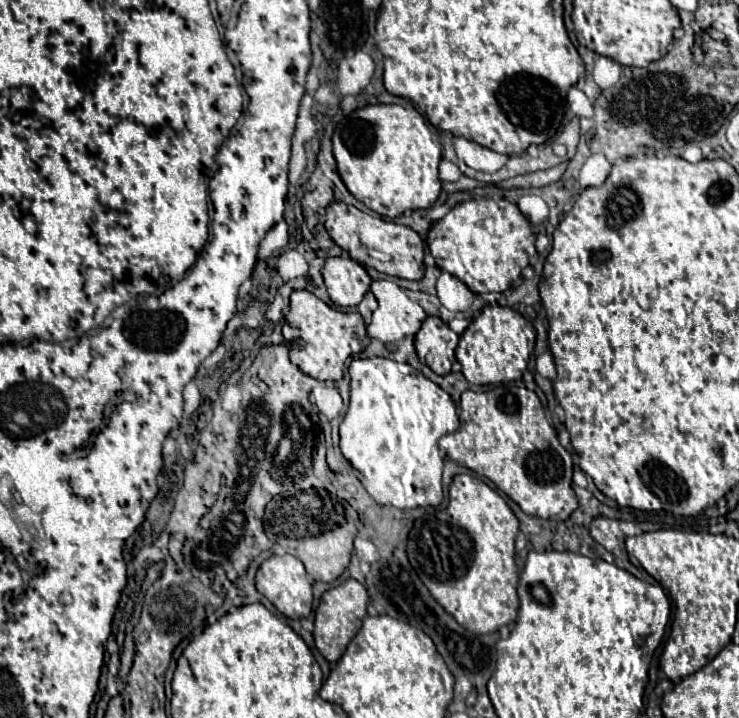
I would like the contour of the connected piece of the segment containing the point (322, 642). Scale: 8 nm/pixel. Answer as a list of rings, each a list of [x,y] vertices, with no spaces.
[[[348,579],[344,583],[340,583],[338,587],[328,589],[322,599],[320,605],[316,609],[316,627],[314,627],[314,641],[318,651],[330,661],[336,663],[338,657],[342,657],[342,653],[346,651],[346,645],[356,637],[358,629],[362,627],[362,619],[368,615],[366,613],[368,607],[368,591],[362,583],[358,583],[356,579]]]

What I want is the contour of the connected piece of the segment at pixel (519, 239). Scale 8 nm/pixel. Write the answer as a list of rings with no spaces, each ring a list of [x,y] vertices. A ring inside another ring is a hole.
[[[470,199],[458,203],[428,233],[428,247],[442,271],[464,281],[474,293],[502,293],[520,279],[522,269],[536,255],[536,233],[516,203],[506,199]]]

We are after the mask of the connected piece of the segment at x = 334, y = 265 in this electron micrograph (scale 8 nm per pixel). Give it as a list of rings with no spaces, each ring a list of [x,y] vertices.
[[[328,257],[322,275],[332,303],[340,307],[356,307],[372,283],[368,271],[350,257]]]

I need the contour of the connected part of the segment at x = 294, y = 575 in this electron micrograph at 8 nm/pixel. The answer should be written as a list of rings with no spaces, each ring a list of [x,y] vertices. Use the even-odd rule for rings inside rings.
[[[274,555],[266,559],[256,573],[256,589],[286,617],[302,619],[312,613],[312,579],[308,577],[302,561],[294,555]]]

